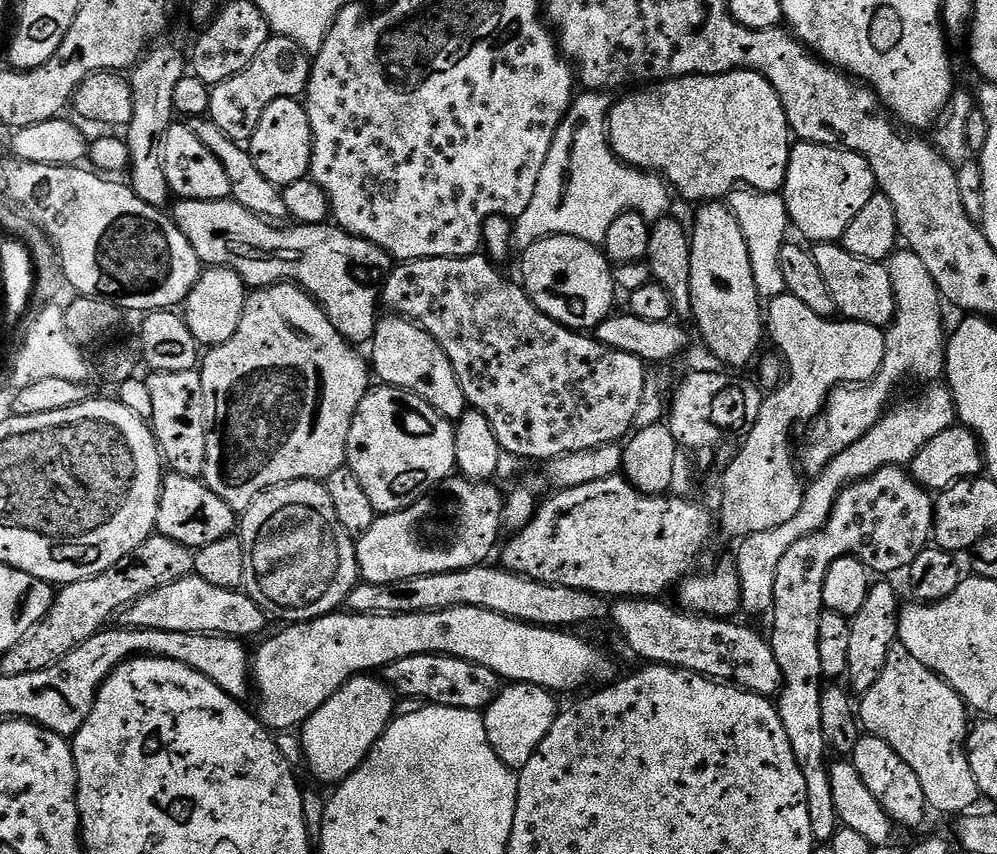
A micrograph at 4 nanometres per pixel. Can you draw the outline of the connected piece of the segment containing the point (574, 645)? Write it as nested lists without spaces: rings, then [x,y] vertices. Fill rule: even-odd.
[[[454,606],[446,610],[434,610],[433,612],[418,612],[416,614],[358,614],[357,612],[349,612],[347,610],[337,610],[331,612],[329,616],[319,616],[317,620],[310,620],[307,622],[292,622],[287,626],[281,627],[277,636],[272,636],[264,645],[261,646],[257,652],[254,652],[254,659],[250,664],[250,676],[254,681],[254,688],[260,691],[260,712],[258,711],[258,719],[265,728],[275,730],[277,733],[284,732],[287,728],[299,729],[306,723],[314,714],[314,710],[318,710],[318,706],[322,706],[332,697],[341,686],[353,676],[361,674],[372,674],[377,670],[382,670],[387,664],[398,662],[407,656],[414,654],[430,654],[431,652],[438,652],[441,656],[453,656],[454,658],[462,658],[466,662],[474,662],[478,666],[486,666],[486,670],[494,670],[494,674],[499,676],[501,681],[511,682],[514,684],[533,684],[539,688],[547,688],[553,694],[561,694],[560,692],[572,692],[575,688],[580,688],[583,684],[588,684],[593,680],[596,686],[604,686],[609,682],[617,679],[616,664],[604,652],[599,652],[592,644],[587,644],[584,640],[579,640],[578,637],[572,636],[571,631],[561,630],[558,628],[550,628],[538,624],[528,624],[525,620],[515,620],[509,616],[498,614],[494,610],[486,610],[478,606]]]

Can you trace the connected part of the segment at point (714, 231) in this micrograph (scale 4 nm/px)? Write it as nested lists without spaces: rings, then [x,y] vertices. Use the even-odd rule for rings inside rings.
[[[704,202],[699,205],[700,208],[696,212],[696,225],[690,228],[690,239],[692,242],[692,253],[690,254],[690,294],[692,295],[692,315],[691,319],[696,320],[696,324],[700,327],[700,336],[704,339],[704,344],[721,360],[724,364],[729,364],[729,369],[744,368],[752,359],[757,359],[756,351],[760,348],[760,343],[766,340],[766,320],[762,315],[762,301],[760,291],[756,289],[754,282],[754,270],[750,262],[750,250],[746,246],[746,238],[742,234],[742,226],[738,226],[738,222],[734,218],[732,209],[724,202]]]

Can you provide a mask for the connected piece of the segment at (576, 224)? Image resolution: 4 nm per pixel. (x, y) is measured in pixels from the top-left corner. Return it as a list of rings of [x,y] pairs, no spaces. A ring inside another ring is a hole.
[[[600,90],[581,91],[564,115],[564,121],[554,134],[550,154],[546,154],[546,166],[542,166],[542,174],[538,174],[534,198],[530,198],[530,206],[526,206],[522,215],[515,217],[514,244],[517,249],[529,248],[534,241],[556,233],[600,246],[603,245],[606,230],[610,230],[614,218],[618,218],[623,212],[636,212],[649,222],[661,220],[669,213],[667,210],[673,200],[669,185],[657,173],[631,168],[612,153],[612,145],[608,142],[610,100],[604,96],[607,95]]]

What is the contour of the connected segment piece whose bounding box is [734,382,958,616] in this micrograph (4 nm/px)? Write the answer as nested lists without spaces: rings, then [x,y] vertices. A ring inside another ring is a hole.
[[[936,382],[925,387],[921,396],[916,396],[906,404],[889,411],[878,421],[854,446],[846,446],[820,472],[811,477],[804,489],[802,510],[794,514],[782,526],[774,526],[774,530],[752,532],[739,542],[740,553],[734,557],[736,573],[740,579],[740,606],[752,616],[760,616],[769,611],[774,598],[774,574],[778,574],[778,562],[782,562],[782,554],[794,546],[802,538],[814,534],[824,528],[830,518],[830,510],[843,488],[856,480],[865,480],[870,474],[882,470],[886,466],[908,466],[912,460],[930,442],[930,438],[938,438],[942,430],[953,427],[957,423],[956,403],[947,383]],[[893,411],[893,412],[892,412]]]

